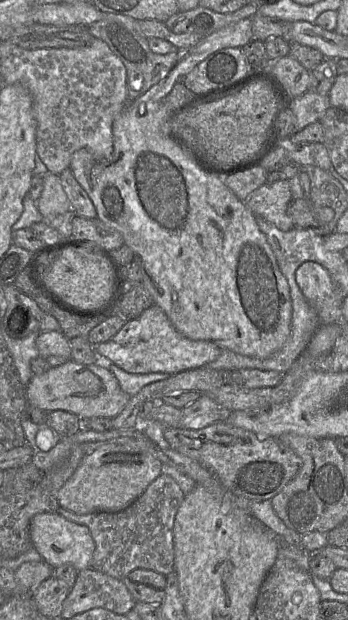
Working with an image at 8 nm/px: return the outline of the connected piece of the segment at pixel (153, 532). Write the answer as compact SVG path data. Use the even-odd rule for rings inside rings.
M161 474L121 512L78 515L59 507L56 513L89 529L95 542L92 569L119 580L125 580L135 569L152 570L167 576L174 571L173 528L184 497L183 491L174 479Z

